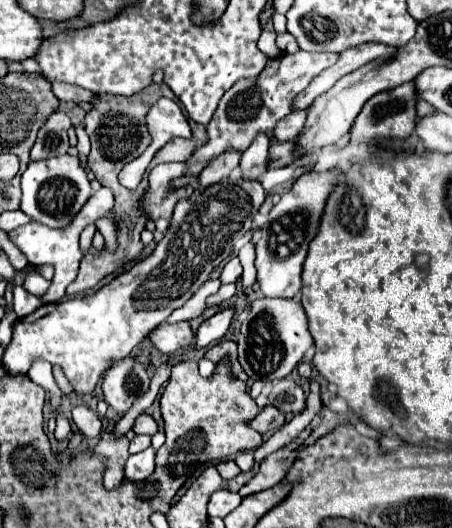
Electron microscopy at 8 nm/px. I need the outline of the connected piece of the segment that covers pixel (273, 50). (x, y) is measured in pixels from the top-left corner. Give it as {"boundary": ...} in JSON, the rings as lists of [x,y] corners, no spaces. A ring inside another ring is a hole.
{"boundary":[[[267,30],[261,32],[259,50],[265,52],[269,58],[279,58],[279,56],[283,56],[283,52],[281,52],[281,50],[277,48],[277,44],[275,44],[275,32],[267,32]]]}

